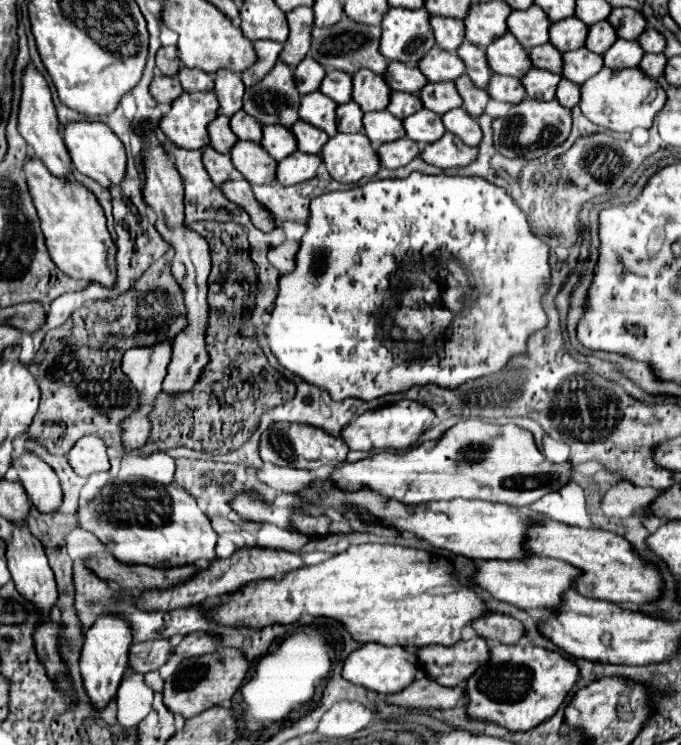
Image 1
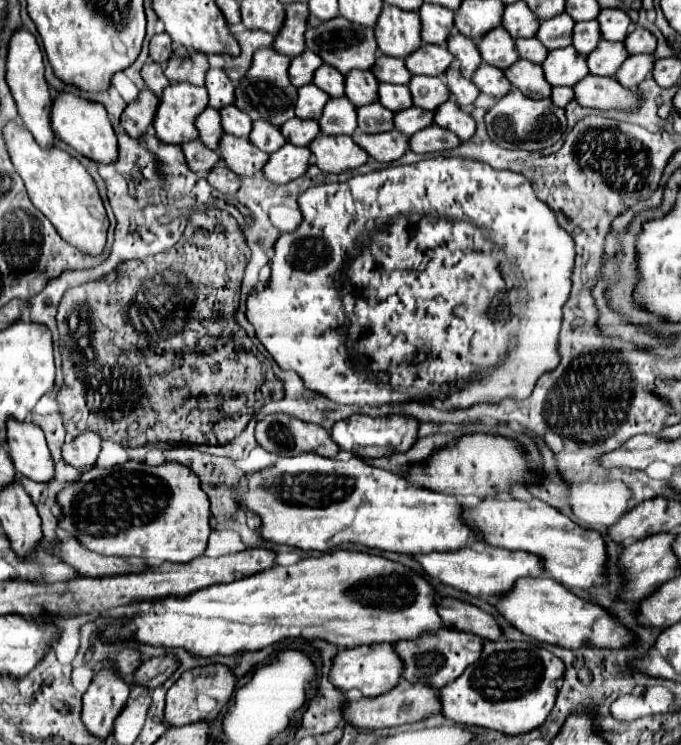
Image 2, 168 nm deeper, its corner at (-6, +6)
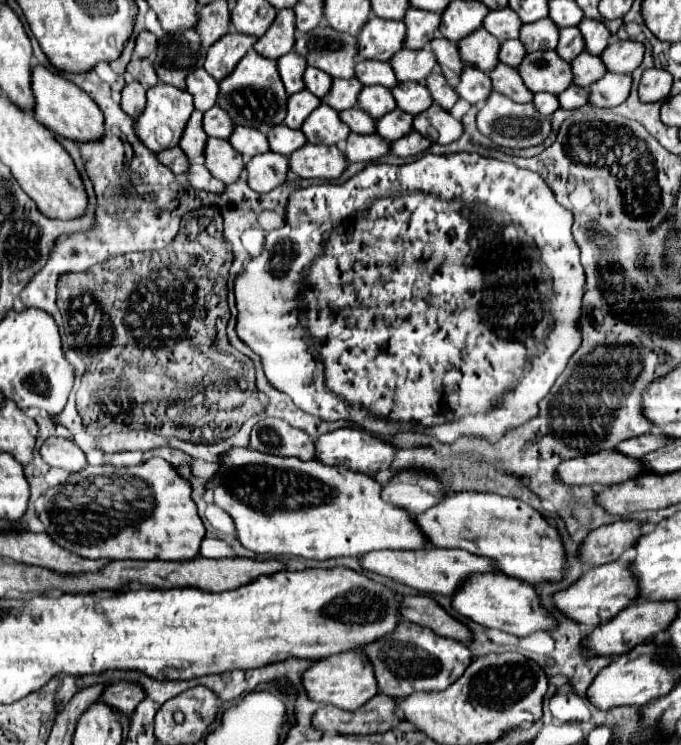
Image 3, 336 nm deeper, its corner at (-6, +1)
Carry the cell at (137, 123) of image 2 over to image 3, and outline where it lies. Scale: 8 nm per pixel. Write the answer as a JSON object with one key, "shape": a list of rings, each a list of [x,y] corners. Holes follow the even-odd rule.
{"shape":[[[138,81],[128,83],[122,91],[122,111],[126,115],[132,115],[132,119],[138,119],[144,107],[146,107],[146,89]]]}

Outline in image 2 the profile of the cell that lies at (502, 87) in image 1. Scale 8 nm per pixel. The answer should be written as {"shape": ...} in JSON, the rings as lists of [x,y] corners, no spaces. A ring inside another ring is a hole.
{"shape":[[[482,62],[478,66],[478,70],[474,72],[472,76],[472,82],[476,84],[476,88],[486,94],[486,96],[492,96],[492,98],[500,98],[504,96],[506,92],[510,92],[510,82],[506,80],[506,76],[502,74],[500,68],[494,68],[486,62]]]}

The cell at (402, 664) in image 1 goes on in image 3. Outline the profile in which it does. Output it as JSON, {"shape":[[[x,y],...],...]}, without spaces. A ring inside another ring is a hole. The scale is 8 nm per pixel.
{"shape":[[[354,651],[354,653],[338,653],[338,657],[326,657],[316,661],[304,673],[304,689],[308,691],[310,699],[318,703],[326,703],[326,705],[330,703],[330,705],[354,711],[366,705],[378,693],[378,683],[374,675],[374,665],[368,661],[366,655]]]}

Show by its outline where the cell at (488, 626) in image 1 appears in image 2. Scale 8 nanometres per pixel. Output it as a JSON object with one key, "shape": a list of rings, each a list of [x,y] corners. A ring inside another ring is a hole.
{"shape":[[[440,598],[438,612],[440,612],[442,624],[446,628],[470,632],[484,640],[498,640],[502,636],[492,614],[488,614],[468,602],[462,602],[456,598]]]}

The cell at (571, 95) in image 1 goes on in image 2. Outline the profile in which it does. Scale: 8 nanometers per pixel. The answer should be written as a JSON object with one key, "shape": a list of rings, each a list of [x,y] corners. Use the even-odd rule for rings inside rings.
{"shape":[[[556,86],[556,88],[552,88],[550,100],[554,100],[554,104],[558,104],[560,108],[564,108],[570,100],[574,100],[574,92],[572,92],[572,88],[566,88],[566,86]]]}

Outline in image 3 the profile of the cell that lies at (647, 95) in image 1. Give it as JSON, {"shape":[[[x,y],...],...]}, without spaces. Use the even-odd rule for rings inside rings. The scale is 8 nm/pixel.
{"shape":[[[570,85],[570,89],[566,89],[566,93],[558,95],[558,99],[564,109],[580,109],[590,103],[590,91],[584,87],[578,87],[578,85]]]}

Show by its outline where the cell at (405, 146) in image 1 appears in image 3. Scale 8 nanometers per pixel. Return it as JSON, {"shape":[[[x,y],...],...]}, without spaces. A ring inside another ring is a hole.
{"shape":[[[350,133],[346,145],[346,159],[348,163],[368,163],[376,161],[390,153],[390,143],[380,135],[360,135]]]}

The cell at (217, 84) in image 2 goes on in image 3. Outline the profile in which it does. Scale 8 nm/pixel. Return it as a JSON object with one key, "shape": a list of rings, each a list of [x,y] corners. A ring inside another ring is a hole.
{"shape":[[[196,69],[194,73],[190,73],[190,77],[186,79],[186,91],[192,93],[194,97],[194,107],[196,109],[212,109],[218,101],[218,93],[220,93],[220,87],[218,87],[218,81],[206,73],[206,69]]]}

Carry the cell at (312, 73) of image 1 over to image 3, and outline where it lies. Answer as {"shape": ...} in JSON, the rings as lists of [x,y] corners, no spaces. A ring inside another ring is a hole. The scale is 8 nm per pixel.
{"shape":[[[296,51],[278,59],[278,71],[280,71],[284,87],[290,95],[304,89],[304,71],[306,71],[306,67],[308,67],[306,57],[298,55]]]}

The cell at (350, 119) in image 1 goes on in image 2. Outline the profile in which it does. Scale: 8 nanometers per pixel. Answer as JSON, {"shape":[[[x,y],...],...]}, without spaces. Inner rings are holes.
{"shape":[[[346,96],[330,98],[326,102],[326,108],[322,110],[322,116],[318,118],[318,124],[322,134],[350,136],[356,130],[356,106],[346,100]]]}

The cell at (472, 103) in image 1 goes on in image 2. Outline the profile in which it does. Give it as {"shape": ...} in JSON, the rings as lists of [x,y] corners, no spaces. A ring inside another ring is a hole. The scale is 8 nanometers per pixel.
{"shape":[[[450,64],[450,68],[444,72],[446,76],[446,86],[450,90],[450,94],[456,98],[456,104],[470,112],[476,96],[480,94],[478,88],[474,84],[470,84],[470,80],[466,80],[460,72],[458,72],[458,64]]]}

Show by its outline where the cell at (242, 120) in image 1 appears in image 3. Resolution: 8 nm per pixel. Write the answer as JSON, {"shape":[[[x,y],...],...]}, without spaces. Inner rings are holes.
{"shape":[[[214,105],[214,109],[204,113],[204,131],[210,137],[228,139],[230,133],[234,131],[234,121],[230,119],[230,115],[224,109],[218,109],[218,105]]]}

